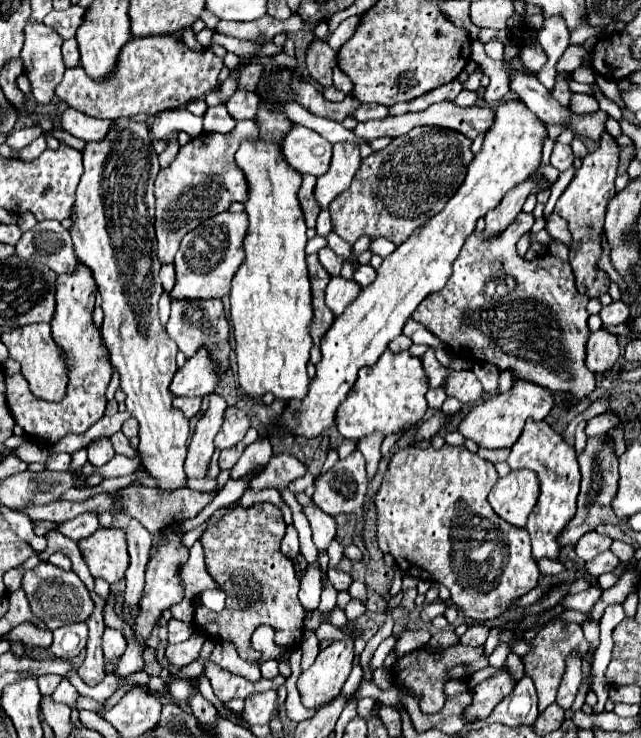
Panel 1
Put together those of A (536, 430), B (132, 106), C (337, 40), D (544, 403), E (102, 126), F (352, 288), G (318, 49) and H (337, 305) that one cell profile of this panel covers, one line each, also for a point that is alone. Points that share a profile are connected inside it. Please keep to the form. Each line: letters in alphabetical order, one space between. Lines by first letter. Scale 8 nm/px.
A
B
C
D
E
F H
G

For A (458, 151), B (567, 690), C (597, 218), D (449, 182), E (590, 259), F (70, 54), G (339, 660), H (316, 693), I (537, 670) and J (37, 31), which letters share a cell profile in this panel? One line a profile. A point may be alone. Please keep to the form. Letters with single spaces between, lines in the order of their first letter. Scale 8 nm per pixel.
A D
B
C E
F
G H
I
J

